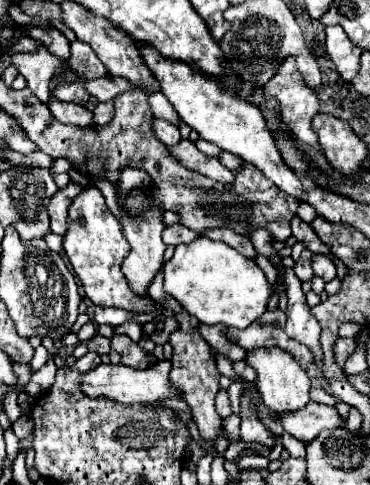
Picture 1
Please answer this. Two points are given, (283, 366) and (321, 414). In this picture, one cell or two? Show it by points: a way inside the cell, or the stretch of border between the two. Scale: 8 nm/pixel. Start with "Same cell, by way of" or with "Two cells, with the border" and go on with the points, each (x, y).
Two cells, with the border (277, 415), (300, 411), (311, 401)

